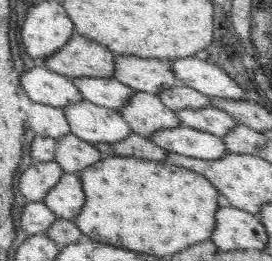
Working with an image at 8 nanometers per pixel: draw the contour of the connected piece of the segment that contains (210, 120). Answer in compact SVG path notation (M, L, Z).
M212 105L205 108L181 109L177 116L182 126L198 131L206 131L212 135L226 137L238 122L225 111Z

